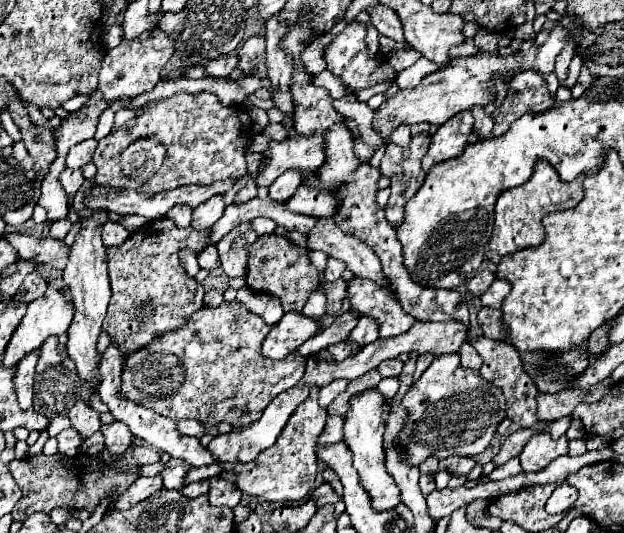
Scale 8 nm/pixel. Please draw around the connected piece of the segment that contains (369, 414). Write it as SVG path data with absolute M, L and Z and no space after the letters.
M367 389L363 393L357 393L349 401L349 411L345 415L345 443L353 451L353 467L359 473L361 485L367 489L373 501L373 509L385 511L393 509L399 503L399 487L393 481L393 477L387 473L385 467L385 449L383 449L383 433L385 433L385 419L383 419L383 405L385 397L379 393L379 389Z

